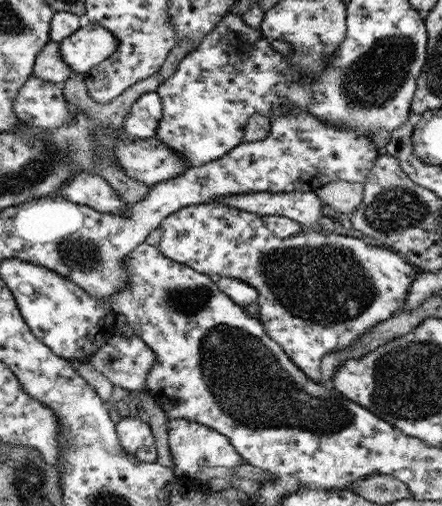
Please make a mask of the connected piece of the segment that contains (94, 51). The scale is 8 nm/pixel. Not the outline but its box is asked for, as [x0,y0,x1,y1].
[61,23,118,75]

